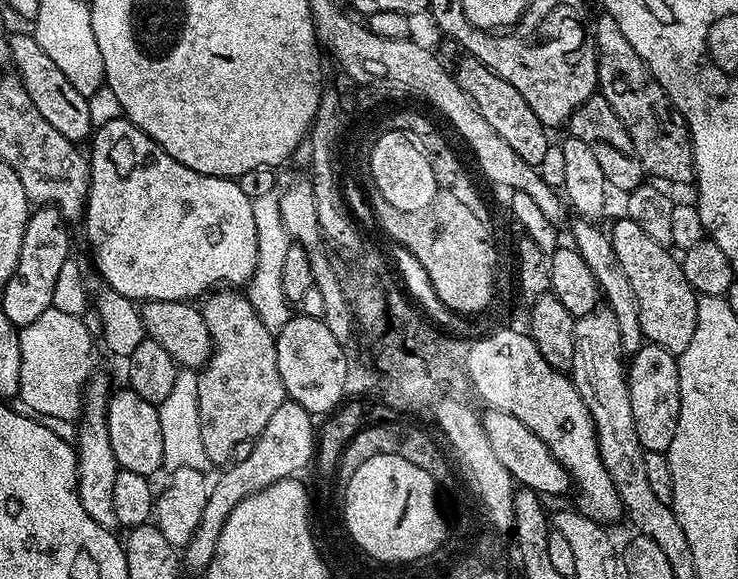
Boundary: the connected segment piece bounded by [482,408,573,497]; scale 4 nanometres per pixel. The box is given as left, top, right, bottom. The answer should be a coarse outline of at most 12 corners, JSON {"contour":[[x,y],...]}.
{"contour":[[488,408],[490,447],[519,487],[545,497],[573,487],[534,430]]}

